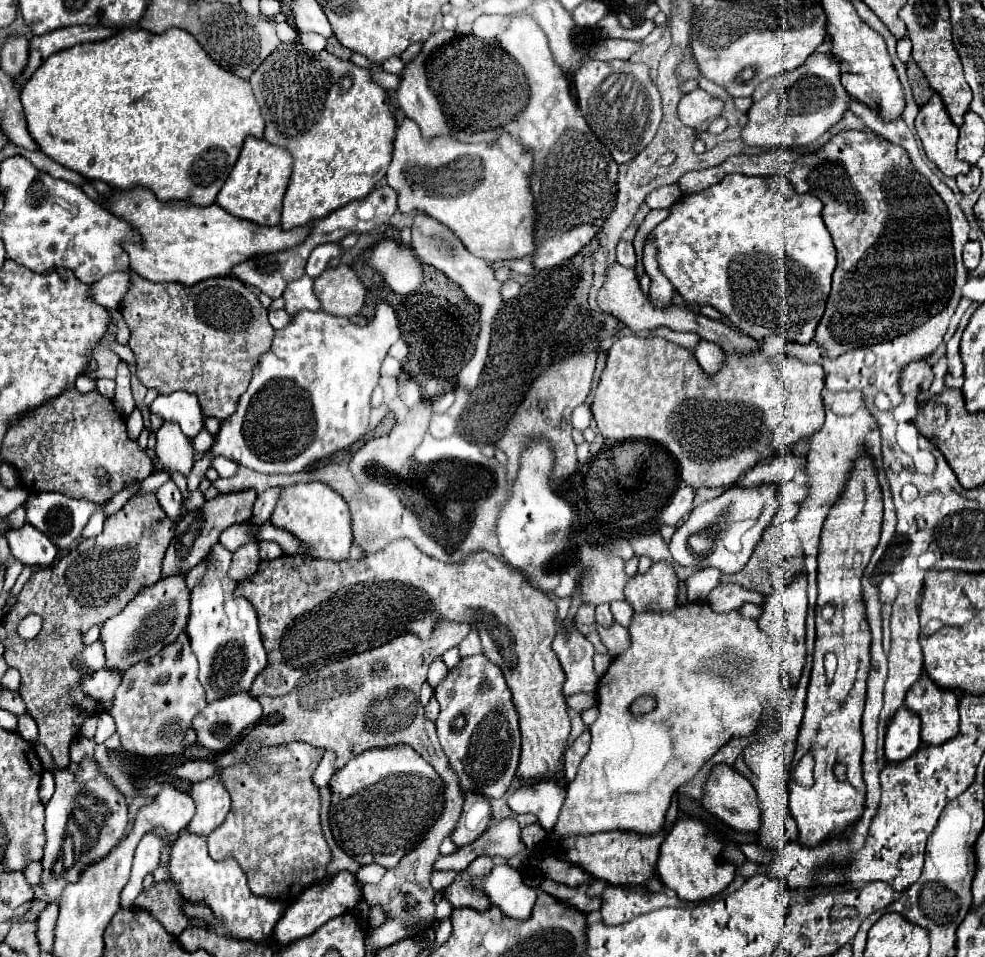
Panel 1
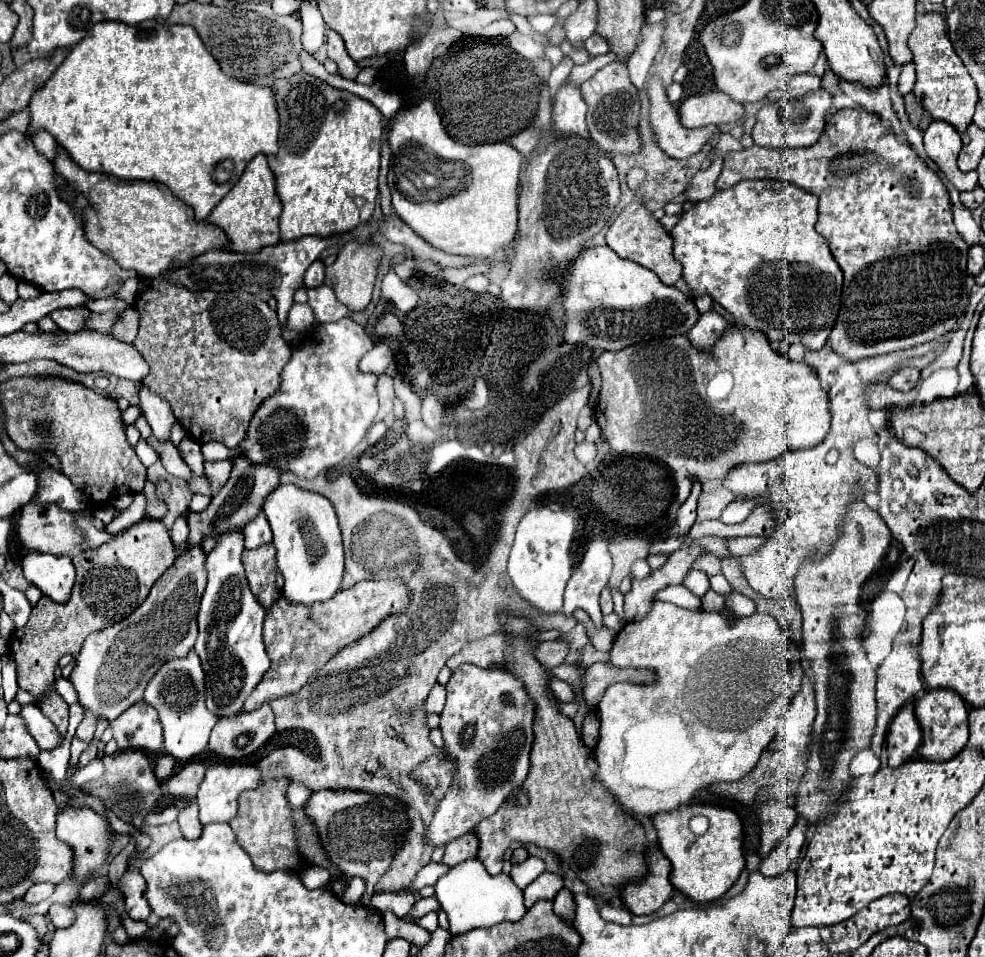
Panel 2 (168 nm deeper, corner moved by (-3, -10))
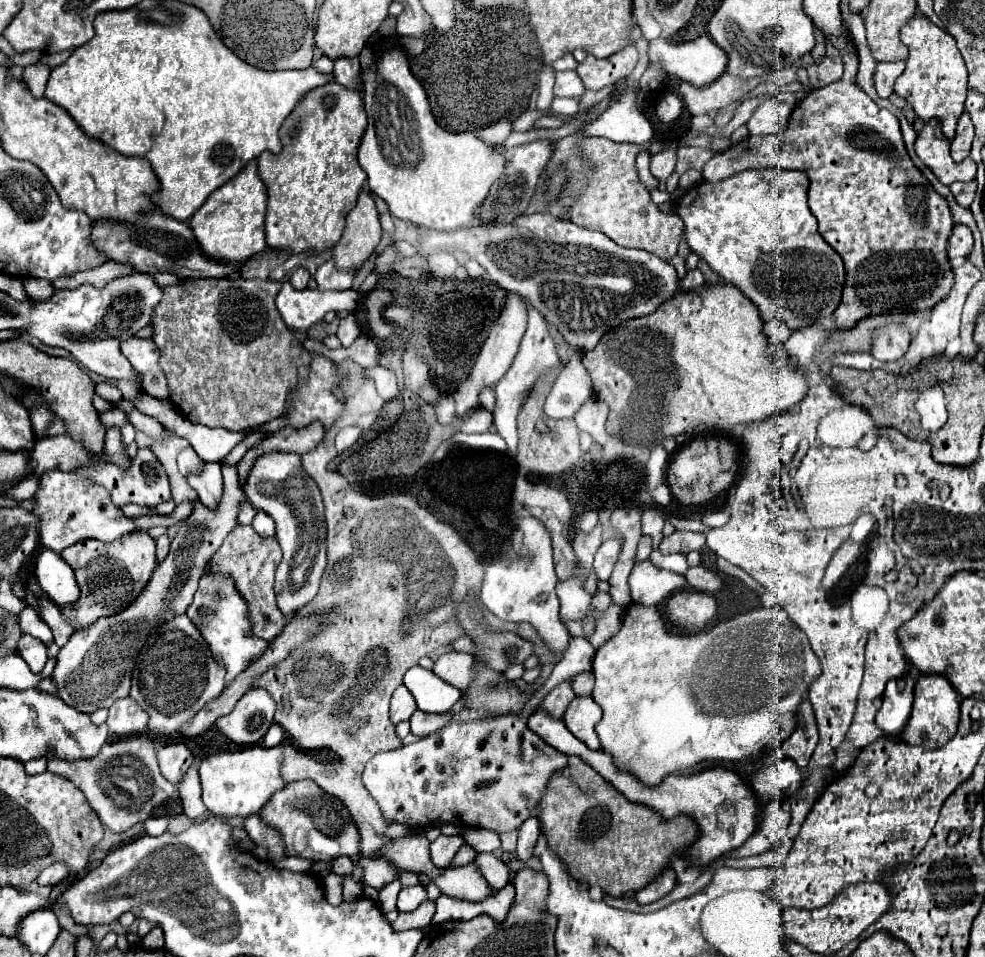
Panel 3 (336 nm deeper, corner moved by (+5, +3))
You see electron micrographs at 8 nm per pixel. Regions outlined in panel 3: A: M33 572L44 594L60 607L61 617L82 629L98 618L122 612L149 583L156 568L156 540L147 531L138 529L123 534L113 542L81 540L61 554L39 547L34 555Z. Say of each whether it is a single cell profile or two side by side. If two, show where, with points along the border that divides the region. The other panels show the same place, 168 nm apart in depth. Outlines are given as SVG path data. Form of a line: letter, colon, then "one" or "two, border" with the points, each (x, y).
A: two, border (60, 554), (74, 573), (79, 588), (79, 596), (75, 603), (65, 604), (61, 608)

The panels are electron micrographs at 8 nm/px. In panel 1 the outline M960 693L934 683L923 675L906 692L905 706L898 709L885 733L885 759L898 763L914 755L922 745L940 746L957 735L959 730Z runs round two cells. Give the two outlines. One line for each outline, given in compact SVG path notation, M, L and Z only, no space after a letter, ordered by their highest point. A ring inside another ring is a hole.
M927 675L919 677L918 681L906 692L905 706L916 714L921 722L922 745L940 746L957 735L959 730L959 698L960 693L939 686Z
M906 706L892 717L885 735L885 759L888 762L904 761L922 746L921 722Z

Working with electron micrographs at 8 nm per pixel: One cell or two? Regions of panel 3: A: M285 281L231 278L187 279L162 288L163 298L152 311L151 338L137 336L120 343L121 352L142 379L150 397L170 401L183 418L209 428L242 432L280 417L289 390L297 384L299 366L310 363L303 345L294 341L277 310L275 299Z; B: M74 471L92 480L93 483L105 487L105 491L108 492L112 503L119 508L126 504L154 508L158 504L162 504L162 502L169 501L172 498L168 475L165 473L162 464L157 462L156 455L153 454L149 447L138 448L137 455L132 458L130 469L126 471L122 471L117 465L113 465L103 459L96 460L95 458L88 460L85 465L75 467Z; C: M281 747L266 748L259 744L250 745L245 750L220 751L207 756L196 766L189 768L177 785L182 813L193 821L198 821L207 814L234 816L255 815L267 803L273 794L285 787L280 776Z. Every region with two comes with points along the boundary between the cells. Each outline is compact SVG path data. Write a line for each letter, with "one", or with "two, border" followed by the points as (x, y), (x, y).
A: two, border (150, 338), (158, 351), (159, 357), (157, 362), (166, 381), (169, 392), (168, 399)
B: one
C: two, border (196, 765), (201, 786), (201, 801), (207, 813)

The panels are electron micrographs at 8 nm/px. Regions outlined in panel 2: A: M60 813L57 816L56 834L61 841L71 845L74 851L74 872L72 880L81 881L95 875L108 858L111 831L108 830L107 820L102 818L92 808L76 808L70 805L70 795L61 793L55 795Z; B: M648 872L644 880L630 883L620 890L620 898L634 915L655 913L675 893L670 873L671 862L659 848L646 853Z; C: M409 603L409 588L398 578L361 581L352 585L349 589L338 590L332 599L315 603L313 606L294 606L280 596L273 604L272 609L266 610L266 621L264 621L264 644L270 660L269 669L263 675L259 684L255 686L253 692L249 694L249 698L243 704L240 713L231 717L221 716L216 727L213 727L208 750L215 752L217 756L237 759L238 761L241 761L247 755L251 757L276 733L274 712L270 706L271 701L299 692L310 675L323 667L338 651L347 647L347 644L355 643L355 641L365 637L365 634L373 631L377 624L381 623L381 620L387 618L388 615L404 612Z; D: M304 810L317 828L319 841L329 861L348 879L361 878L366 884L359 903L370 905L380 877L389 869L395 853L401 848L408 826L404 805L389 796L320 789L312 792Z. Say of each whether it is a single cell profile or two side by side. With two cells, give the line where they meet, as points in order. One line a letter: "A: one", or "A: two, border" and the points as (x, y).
A: one
B: one
C: two, border (269, 702), (263, 702), (252, 710), (241, 712)
D: one

